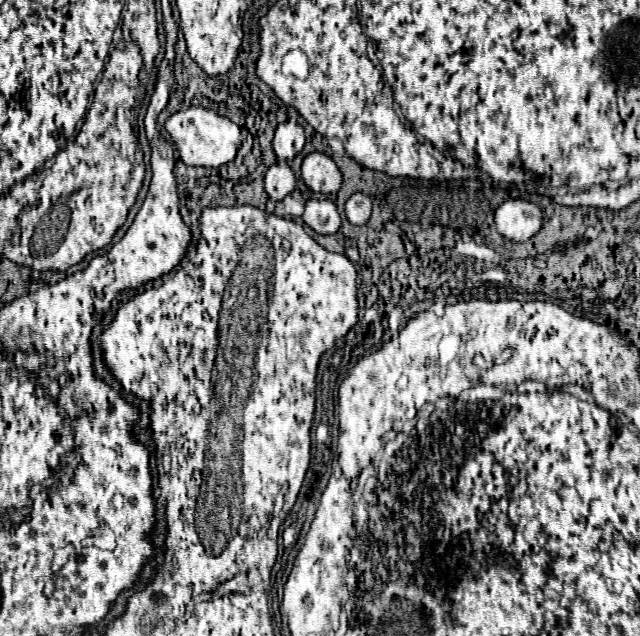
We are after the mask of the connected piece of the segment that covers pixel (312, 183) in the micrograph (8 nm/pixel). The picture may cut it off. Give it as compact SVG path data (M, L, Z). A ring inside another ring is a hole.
M312 152L302 162L302 180L316 194L334 194L340 190L342 172L330 156Z

